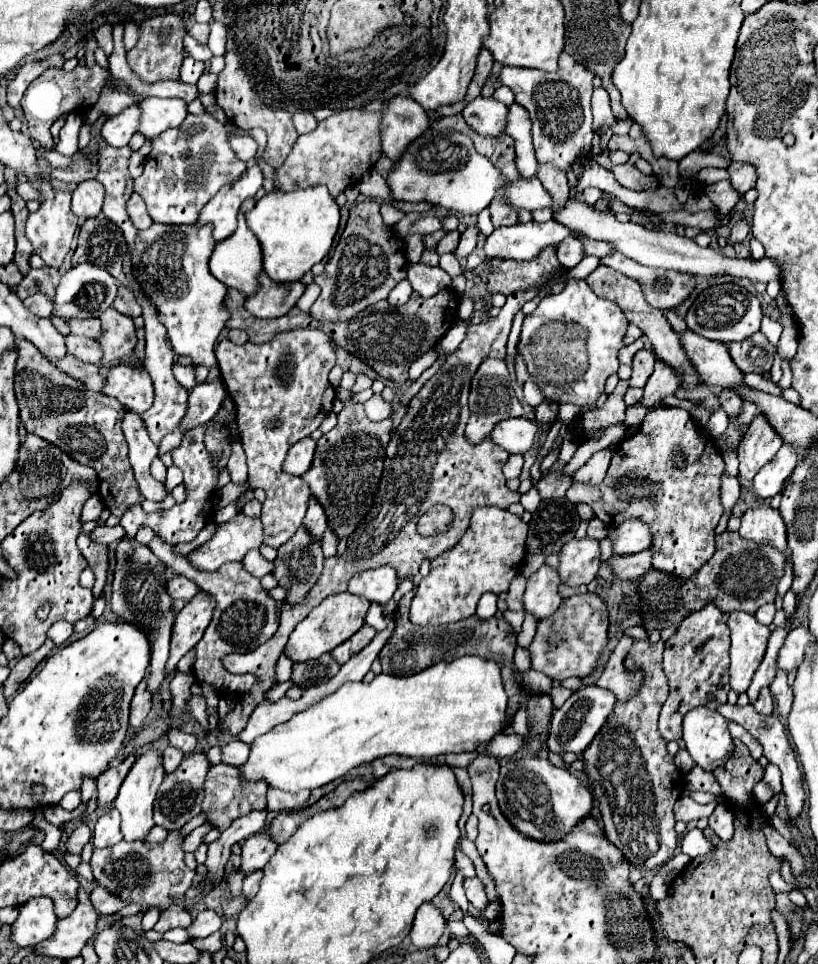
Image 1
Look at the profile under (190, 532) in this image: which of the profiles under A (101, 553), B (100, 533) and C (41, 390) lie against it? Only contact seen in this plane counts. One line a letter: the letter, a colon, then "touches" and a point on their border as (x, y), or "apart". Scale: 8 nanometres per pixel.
A: apart
B: touches (123, 528)
C: touches (129, 508)

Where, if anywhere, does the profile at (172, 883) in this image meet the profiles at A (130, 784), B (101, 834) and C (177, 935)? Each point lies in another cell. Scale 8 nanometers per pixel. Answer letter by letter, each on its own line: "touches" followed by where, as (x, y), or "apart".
A: touches (132, 841)
B: touches (108, 846)
C: apart

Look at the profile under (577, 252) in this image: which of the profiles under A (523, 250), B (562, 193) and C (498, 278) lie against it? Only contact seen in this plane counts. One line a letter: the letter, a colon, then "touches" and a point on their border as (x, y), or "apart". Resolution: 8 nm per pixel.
A: touches (568, 237)
B: apart
C: touches (558, 259)

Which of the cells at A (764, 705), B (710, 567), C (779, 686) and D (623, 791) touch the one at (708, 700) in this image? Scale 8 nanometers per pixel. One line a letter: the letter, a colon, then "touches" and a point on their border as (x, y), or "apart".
A: apart
B: touches (702, 608)
C: apart
D: touches (667, 696)

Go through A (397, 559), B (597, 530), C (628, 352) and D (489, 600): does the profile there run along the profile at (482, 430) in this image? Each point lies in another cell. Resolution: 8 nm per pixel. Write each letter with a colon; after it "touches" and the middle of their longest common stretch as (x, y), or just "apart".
A: touches (468, 403)
B: apart
C: apart
D: apart

